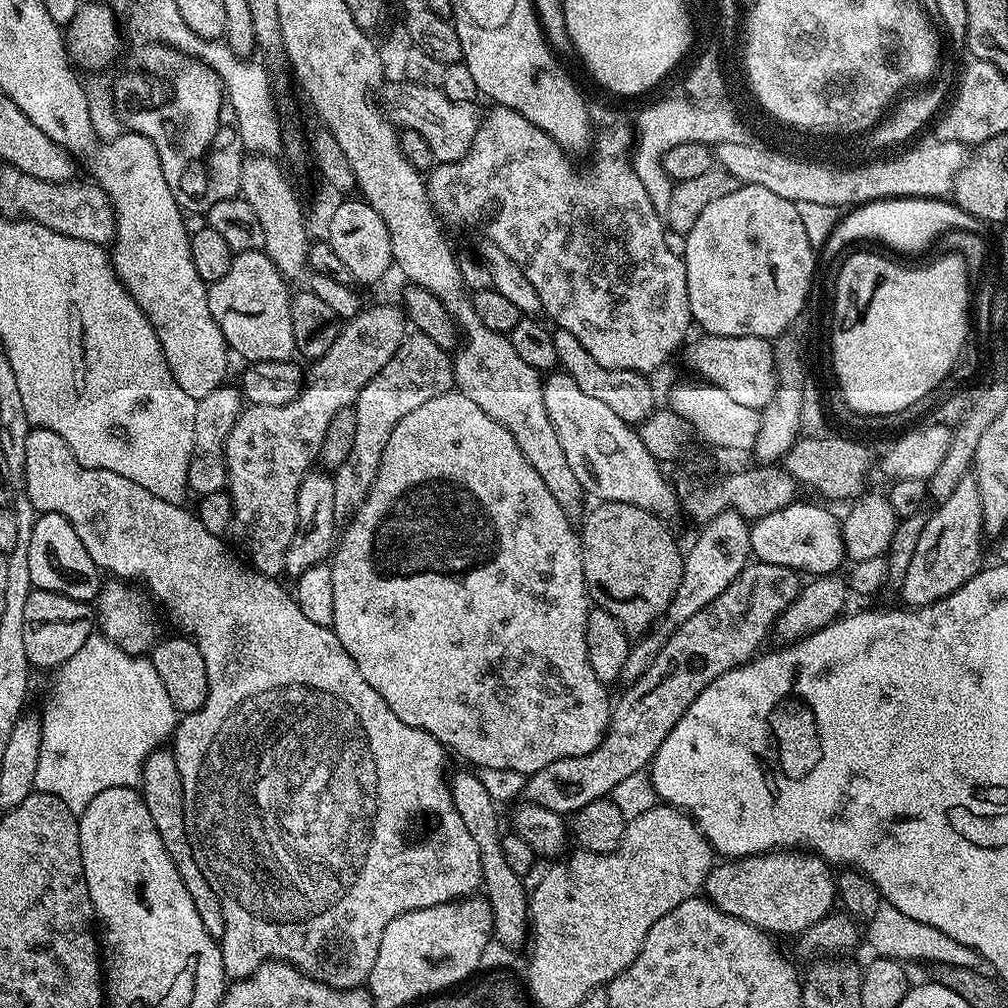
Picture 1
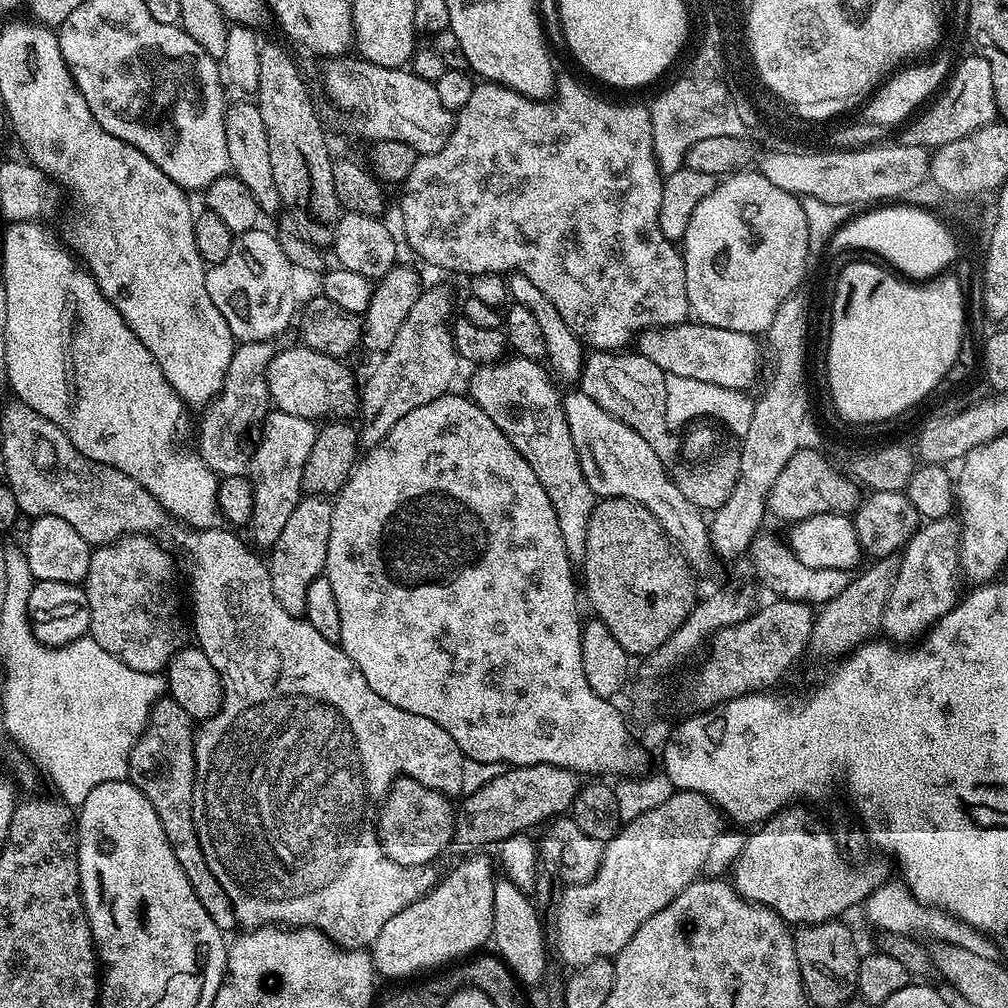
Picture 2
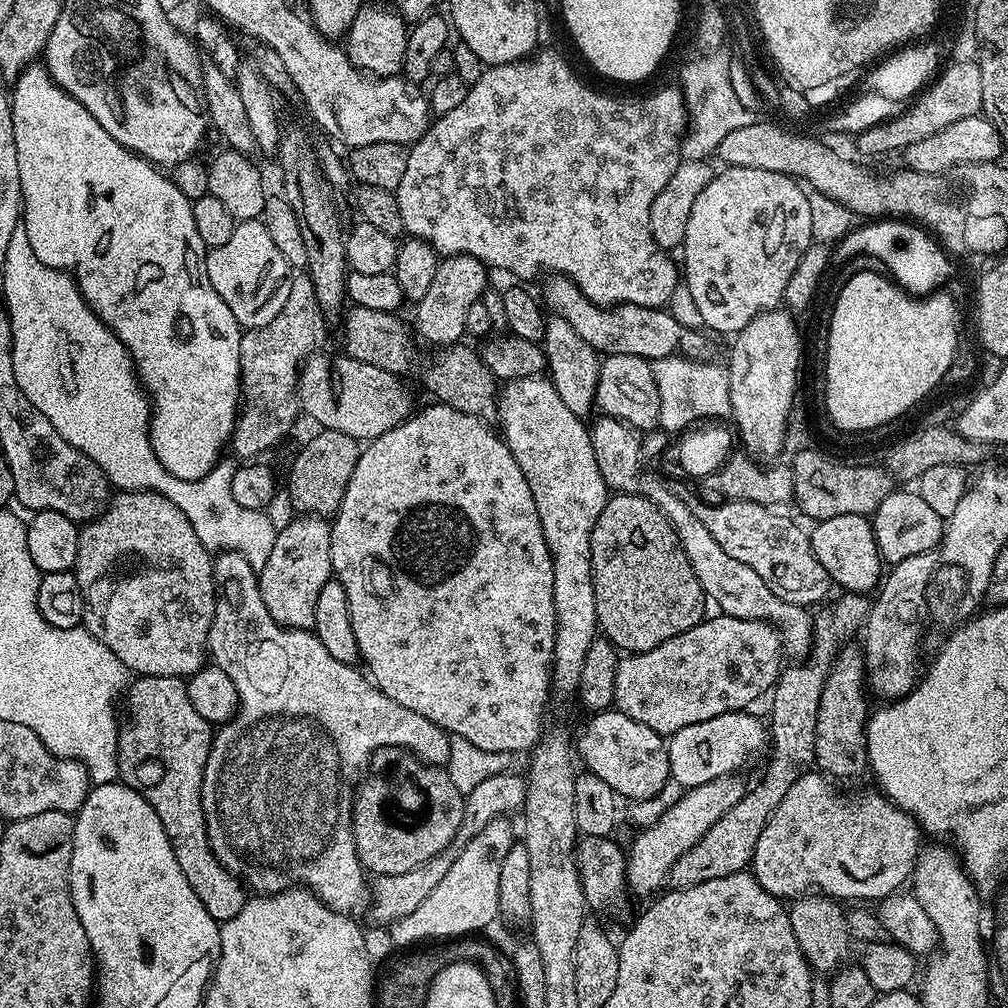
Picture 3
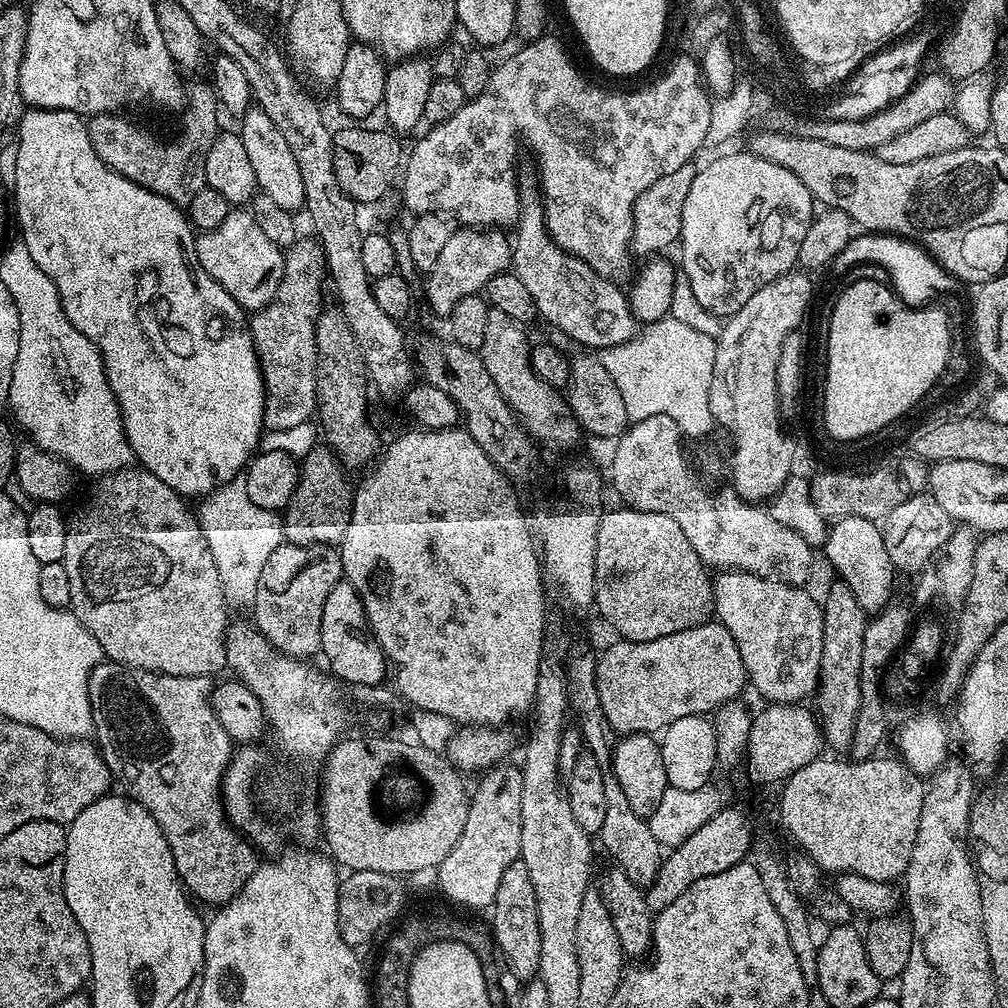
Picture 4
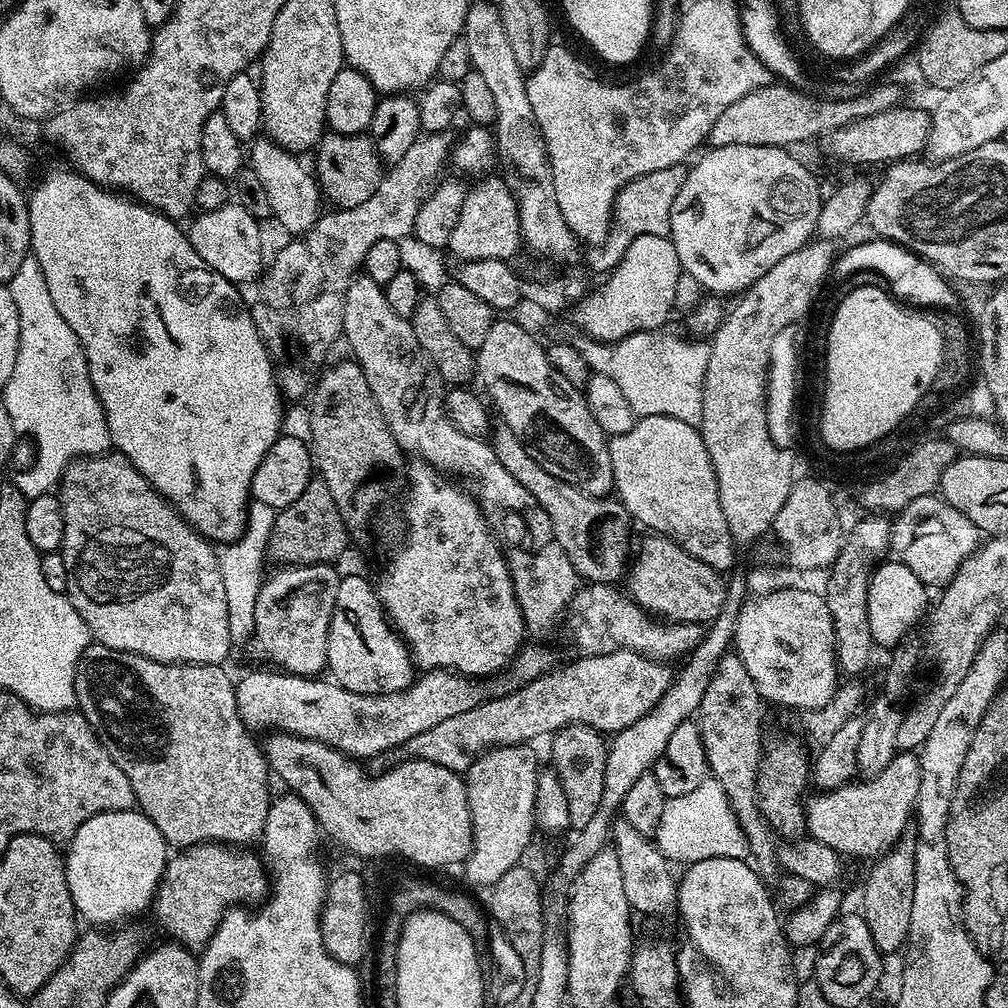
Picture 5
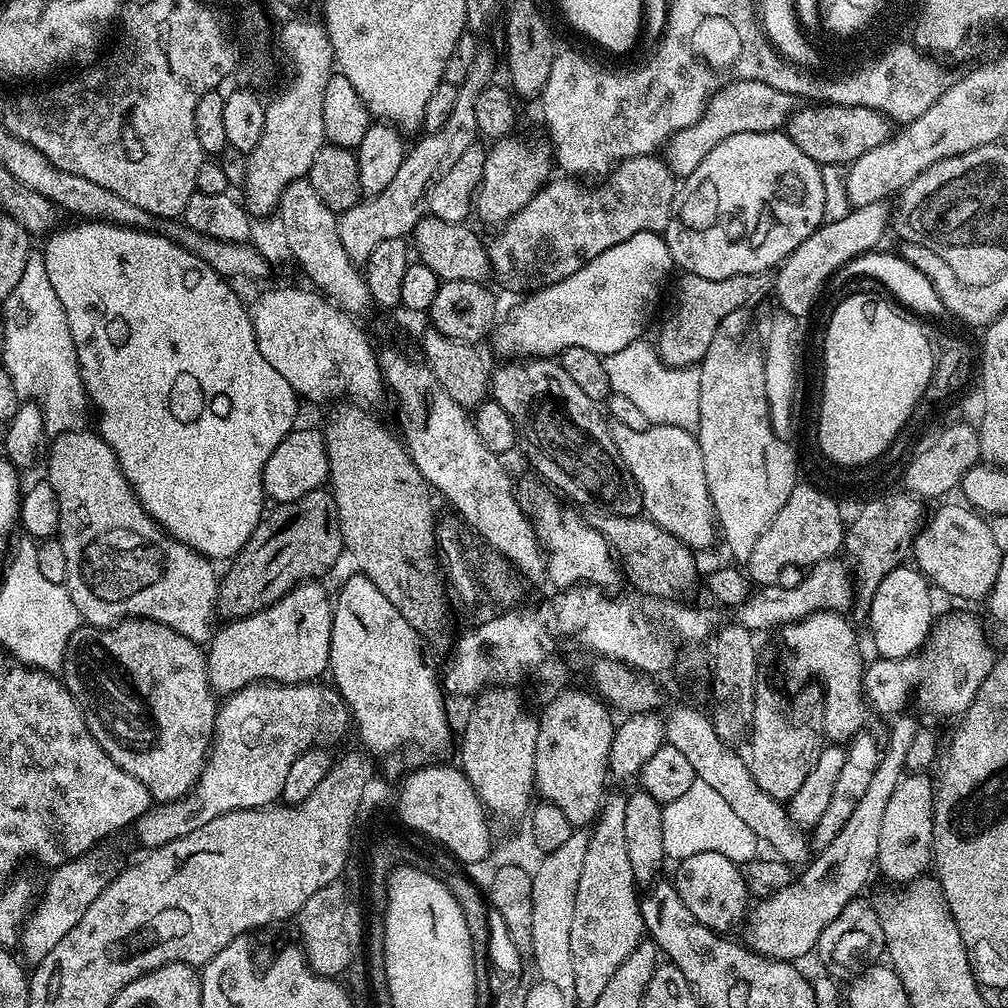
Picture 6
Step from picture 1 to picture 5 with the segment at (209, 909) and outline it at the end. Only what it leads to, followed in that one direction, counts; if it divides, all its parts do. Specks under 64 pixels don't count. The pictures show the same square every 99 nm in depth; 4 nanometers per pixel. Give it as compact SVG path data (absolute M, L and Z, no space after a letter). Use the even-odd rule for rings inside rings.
M95 642L89 643L88 649L82 654L82 658L76 667L76 702L78 710L90 722L96 737L102 742L102 746L114 758L118 770L130 778L132 795L139 811L158 826L158 830L163 834L169 849L183 850L193 848L196 844L226 844L229 846L252 846L252 843L259 841L264 834L264 823L268 813L270 795L268 796L268 776L270 769L268 760L264 757L261 745L252 741L253 733L245 728L242 718L238 714L238 704L236 702L236 686L233 677L228 677L224 673L225 669L219 664L163 664L145 656L130 654L129 652L119 652L113 648L107 648L104 644ZM100 678L100 684L104 688L116 688L116 696L108 700L113 712L103 712L102 709L92 709L92 680Z

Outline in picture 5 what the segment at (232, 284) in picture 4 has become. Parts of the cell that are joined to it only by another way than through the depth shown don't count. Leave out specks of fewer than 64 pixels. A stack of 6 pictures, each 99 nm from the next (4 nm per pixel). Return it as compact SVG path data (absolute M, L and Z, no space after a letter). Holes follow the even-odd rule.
M235 202L218 206L218 210L200 212L193 215L191 220L192 225L187 225L186 235L190 246L194 246L198 258L202 258L206 266L210 266L218 274L222 274L222 278L237 286L245 286L251 280L261 279L266 268L264 240L260 237L261 221Z

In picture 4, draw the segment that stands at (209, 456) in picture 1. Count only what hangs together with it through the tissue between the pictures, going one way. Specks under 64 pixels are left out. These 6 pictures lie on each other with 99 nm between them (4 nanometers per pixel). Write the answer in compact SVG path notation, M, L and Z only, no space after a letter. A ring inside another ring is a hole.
M297 239L284 252L282 280L274 298L259 312L251 313L252 341L264 379L264 426L269 433L288 432L313 419L316 411L316 320L320 316L320 309L326 304L324 280L326 284L324 249L315 239Z

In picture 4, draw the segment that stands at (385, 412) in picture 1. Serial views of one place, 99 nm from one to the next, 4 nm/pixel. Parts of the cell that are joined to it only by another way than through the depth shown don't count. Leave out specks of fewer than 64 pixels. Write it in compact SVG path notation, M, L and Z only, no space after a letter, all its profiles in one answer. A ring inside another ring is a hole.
M457 227L450 234L446 247L438 253L438 262L434 262L431 272L427 273L428 304L432 312L440 318L447 318L462 302L462 298L475 296L487 289L490 278L509 271L512 265L512 249L509 237L500 230L489 230L487 227Z

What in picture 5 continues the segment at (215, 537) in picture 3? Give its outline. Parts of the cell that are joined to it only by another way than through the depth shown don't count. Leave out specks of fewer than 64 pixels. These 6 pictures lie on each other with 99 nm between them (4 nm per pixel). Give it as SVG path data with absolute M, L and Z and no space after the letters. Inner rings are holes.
M252 500L249 503L247 526L242 536L236 541L221 545L217 551L222 582L225 583L227 617L233 645L240 646L253 637L256 629L254 606L264 580L262 564L266 562L270 532L276 521L277 509L266 505L266 502Z

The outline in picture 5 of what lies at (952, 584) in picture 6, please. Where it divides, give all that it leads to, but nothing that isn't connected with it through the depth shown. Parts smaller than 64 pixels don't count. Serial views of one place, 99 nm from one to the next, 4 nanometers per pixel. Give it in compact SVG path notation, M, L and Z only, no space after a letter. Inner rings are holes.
M936 494L914 498L914 502L910 502L910 506L906 506L901 512L895 513L894 519L891 521L890 548L895 559L910 566L910 570L914 570L914 574L918 574L918 578L929 586L935 586L935 584L943 586L950 583L956 577L962 564L972 556L981 543L982 533L979 528L974 526L974 522L970 522L970 518L966 518L966 514L954 510L954 506L950 506Z

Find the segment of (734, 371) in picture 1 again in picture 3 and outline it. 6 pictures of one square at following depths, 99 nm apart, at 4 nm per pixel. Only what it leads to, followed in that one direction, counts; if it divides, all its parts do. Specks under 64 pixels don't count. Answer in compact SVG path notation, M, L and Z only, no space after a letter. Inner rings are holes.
M549 275L544 284L542 304L551 315L566 318L575 332L598 354L604 356L617 356L630 354L641 356L649 362L666 359L667 356L679 354L682 357L704 358L707 357L708 340L703 336L703 331L695 332L684 324L679 324L674 317L664 308L643 308L633 304L618 304L612 307L601 306L590 302L574 286L572 280L565 276Z

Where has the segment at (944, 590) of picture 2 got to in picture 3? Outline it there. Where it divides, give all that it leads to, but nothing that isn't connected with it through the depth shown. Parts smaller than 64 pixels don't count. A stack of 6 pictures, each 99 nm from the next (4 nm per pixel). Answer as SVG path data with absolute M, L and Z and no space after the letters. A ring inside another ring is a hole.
M935 551L902 558L902 562L891 565L889 572L892 573L883 577L872 600L872 609L862 629L862 655L867 683L871 691L873 688L881 696L881 701L891 702L906 696L917 683L916 663L920 660L920 635L924 632L924 620L928 616L926 590L936 573L937 563Z

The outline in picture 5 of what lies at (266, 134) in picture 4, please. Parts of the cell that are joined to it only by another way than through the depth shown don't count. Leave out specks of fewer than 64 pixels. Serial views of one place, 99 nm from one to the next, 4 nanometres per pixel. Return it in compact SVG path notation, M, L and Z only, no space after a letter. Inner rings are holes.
M257 138L250 144L250 166L254 174L266 189L266 198L270 198L270 210L288 234L303 234L313 228L322 215L322 193L316 177L299 164L297 157L282 146L273 144L267 138Z

